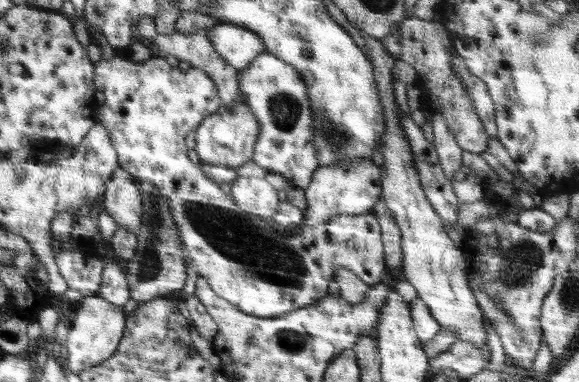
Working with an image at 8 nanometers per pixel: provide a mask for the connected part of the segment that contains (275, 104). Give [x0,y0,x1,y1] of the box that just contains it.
[238,51,319,189]

